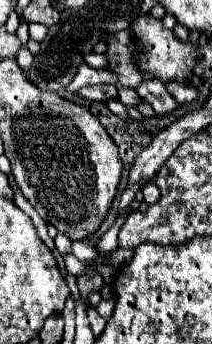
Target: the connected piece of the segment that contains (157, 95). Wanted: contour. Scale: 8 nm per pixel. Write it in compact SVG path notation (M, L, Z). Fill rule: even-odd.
M152 79L152 81L142 81L142 85L136 89L136 93L146 101L146 103L150 103L152 105L152 109L154 109L154 113L156 115L170 115L170 113L174 113L176 109L178 109L178 103L174 101L174 97L166 91L166 87L164 87L164 83L162 81L156 81L156 79Z

